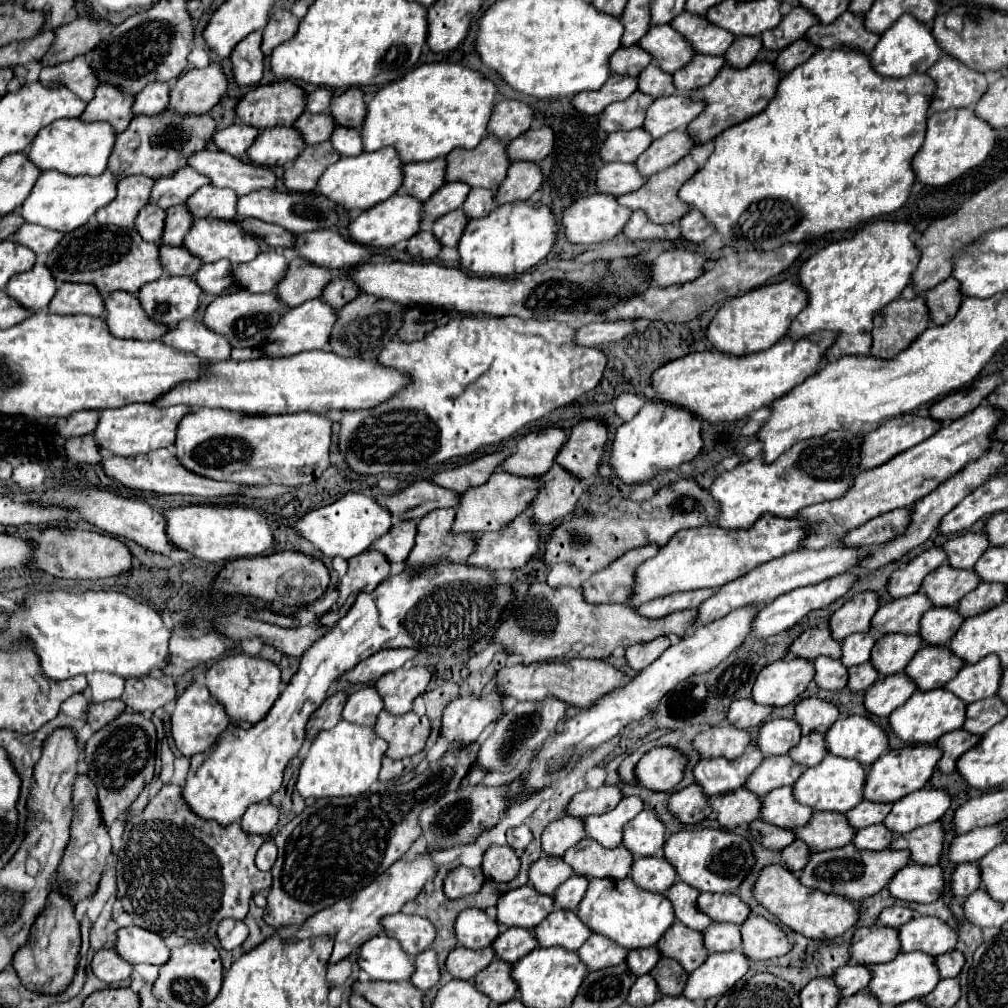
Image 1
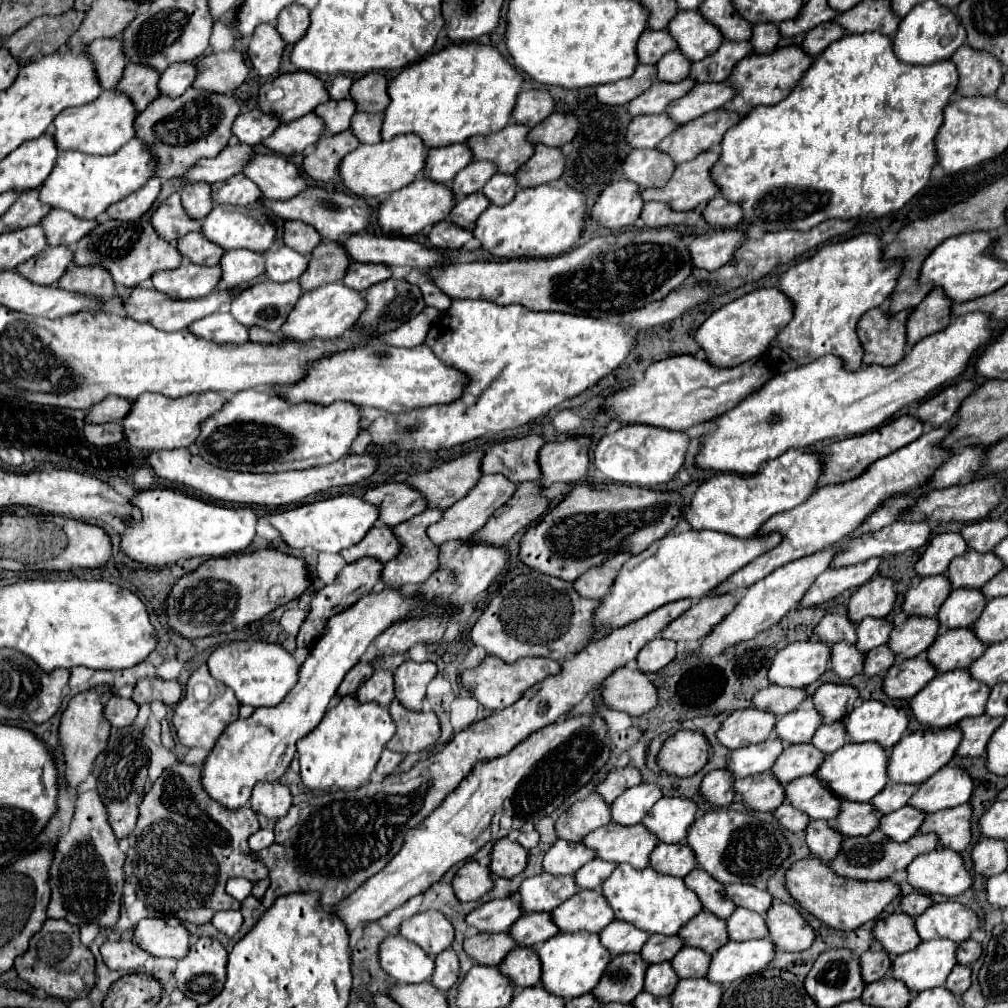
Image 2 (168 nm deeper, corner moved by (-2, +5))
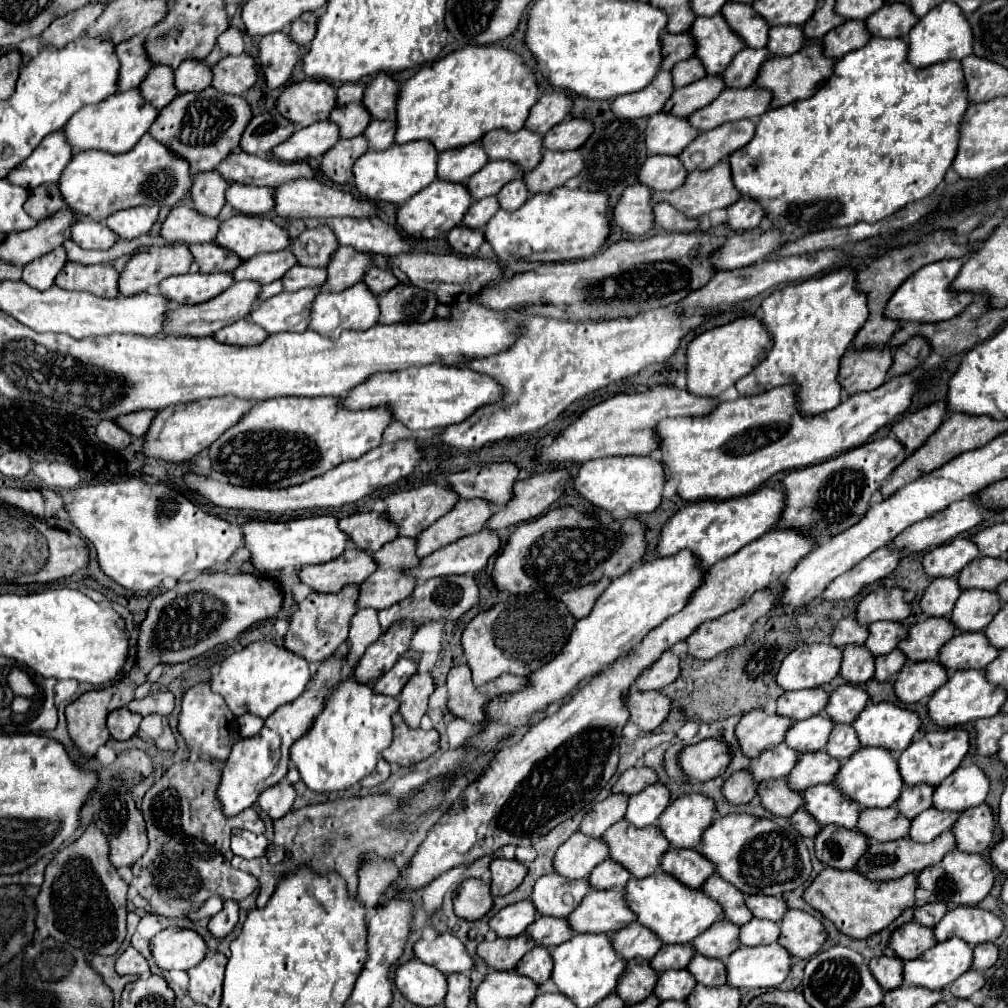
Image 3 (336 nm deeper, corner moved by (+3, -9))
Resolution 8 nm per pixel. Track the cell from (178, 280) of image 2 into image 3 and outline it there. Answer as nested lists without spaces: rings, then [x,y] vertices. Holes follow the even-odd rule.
[[[182,274],[162,280],[160,294],[178,304],[202,304],[232,284],[230,274]]]

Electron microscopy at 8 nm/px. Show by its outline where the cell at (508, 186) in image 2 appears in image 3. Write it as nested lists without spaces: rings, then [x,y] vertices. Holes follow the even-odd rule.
[[[516,178],[516,180],[508,182],[508,184],[496,194],[500,208],[510,210],[510,212],[518,210],[518,208],[528,200],[528,196],[530,196],[530,192],[526,190],[522,178]]]

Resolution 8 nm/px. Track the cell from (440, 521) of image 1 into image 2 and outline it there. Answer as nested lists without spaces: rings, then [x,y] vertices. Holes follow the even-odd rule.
[[[427,508],[425,512],[413,516],[411,520],[399,524],[393,528],[393,534],[399,538],[401,542],[401,552],[389,560],[387,564],[383,564],[383,570],[381,570],[381,580],[385,582],[385,586],[389,588],[401,588],[401,586],[415,586],[419,582],[425,582],[433,572],[435,572],[435,566],[439,566],[439,548],[427,538],[427,528],[439,520],[443,514],[443,510],[439,508]]]

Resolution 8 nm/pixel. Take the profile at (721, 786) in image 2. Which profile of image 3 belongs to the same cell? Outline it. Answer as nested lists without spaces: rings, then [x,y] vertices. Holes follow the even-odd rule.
[[[748,770],[734,772],[722,786],[722,796],[732,806],[750,802],[754,798],[754,794],[756,794],[756,782],[750,778]]]

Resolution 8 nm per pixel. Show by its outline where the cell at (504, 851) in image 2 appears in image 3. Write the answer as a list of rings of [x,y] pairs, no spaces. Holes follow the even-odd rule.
[[[494,858],[490,862],[492,872],[492,896],[506,896],[514,888],[518,888],[526,876],[526,866],[518,860],[506,860],[506,858]]]

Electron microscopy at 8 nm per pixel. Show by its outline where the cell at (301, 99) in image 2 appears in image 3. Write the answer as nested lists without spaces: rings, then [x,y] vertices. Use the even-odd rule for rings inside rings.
[[[304,80],[288,84],[276,100],[276,110],[296,126],[328,120],[336,106],[336,92],[328,82]]]

